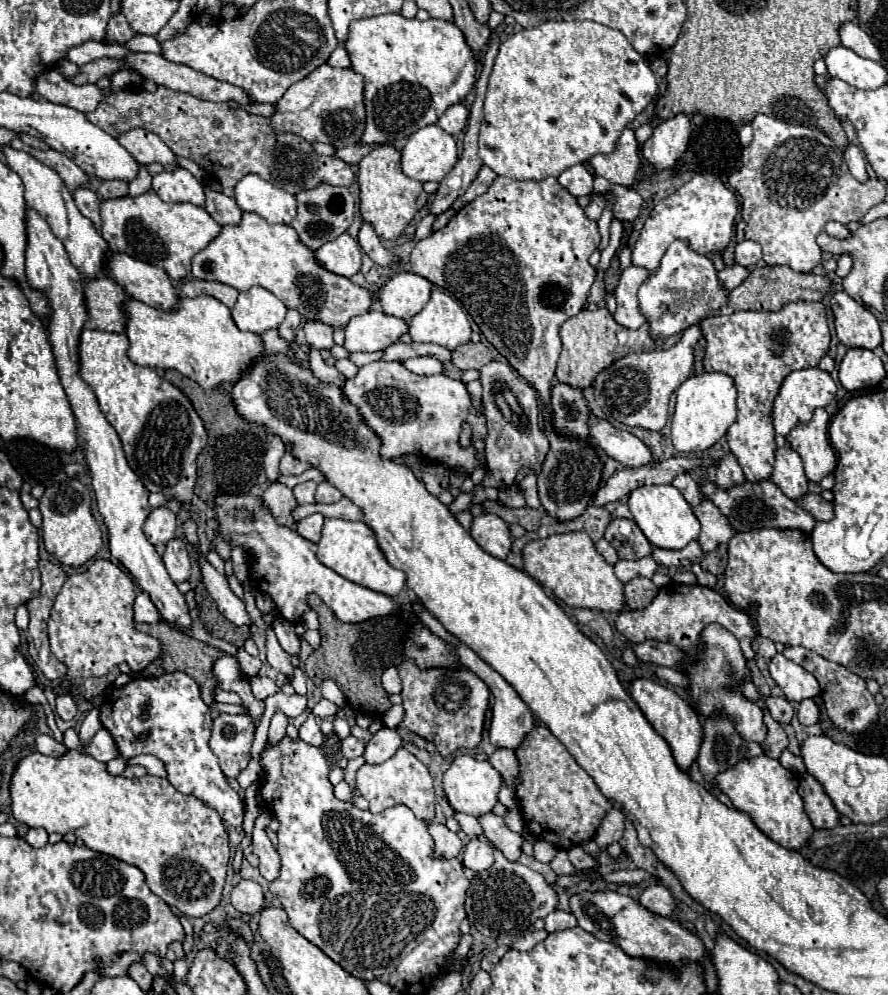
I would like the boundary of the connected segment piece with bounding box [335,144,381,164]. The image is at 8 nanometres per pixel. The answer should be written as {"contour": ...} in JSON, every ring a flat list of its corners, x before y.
{"contour":[[353,144,349,148,341,148,335,156,341,158,341,160,345,160,347,164,359,164,361,158,367,156,377,146,381,146,381,144]]}

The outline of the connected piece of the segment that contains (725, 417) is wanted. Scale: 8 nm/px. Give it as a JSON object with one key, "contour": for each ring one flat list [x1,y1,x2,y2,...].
{"contour":[[705,372,699,376,687,378,677,388,677,404,671,420,673,446,679,452,701,452,711,448,717,440,725,436,727,428,737,418,735,398,737,398,735,382,725,372]]}

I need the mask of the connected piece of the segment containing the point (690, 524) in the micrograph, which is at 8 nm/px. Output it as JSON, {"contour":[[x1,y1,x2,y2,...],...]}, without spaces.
{"contour":[[641,486,637,490,633,490,629,494,629,508,633,514,633,520,637,522,637,526,643,530,643,534,647,536,647,540,655,546,655,548,665,548,665,550,681,550,685,548,689,542,699,538,699,520,693,514,693,508,685,502,685,498,681,496,681,492,671,486]]}

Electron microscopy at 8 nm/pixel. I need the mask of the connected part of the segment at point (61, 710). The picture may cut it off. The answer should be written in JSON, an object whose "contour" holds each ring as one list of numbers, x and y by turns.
{"contour":[[61,694,57,696,57,714,63,718,63,720,71,720,77,712,77,704,73,702,73,698,69,694]]}

